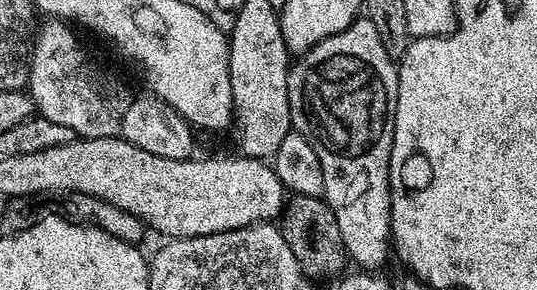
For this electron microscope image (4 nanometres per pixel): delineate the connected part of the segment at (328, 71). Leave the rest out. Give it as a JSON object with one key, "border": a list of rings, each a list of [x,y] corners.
{"border":[[[367,17],[354,20],[348,29],[320,41],[313,49],[306,52],[291,66],[288,77],[288,105],[290,106],[290,122],[293,130],[299,131],[305,139],[316,149],[316,157],[320,157],[320,169],[324,169],[324,196],[326,204],[332,209],[336,217],[336,225],[340,225],[342,246],[351,260],[359,263],[359,268],[367,272],[377,272],[377,267],[386,263],[386,258],[392,255],[392,240],[390,238],[390,154],[392,153],[392,137],[394,136],[394,114],[396,113],[396,97],[398,96],[398,69],[395,60],[385,52],[383,42],[376,33],[376,28]]]}

